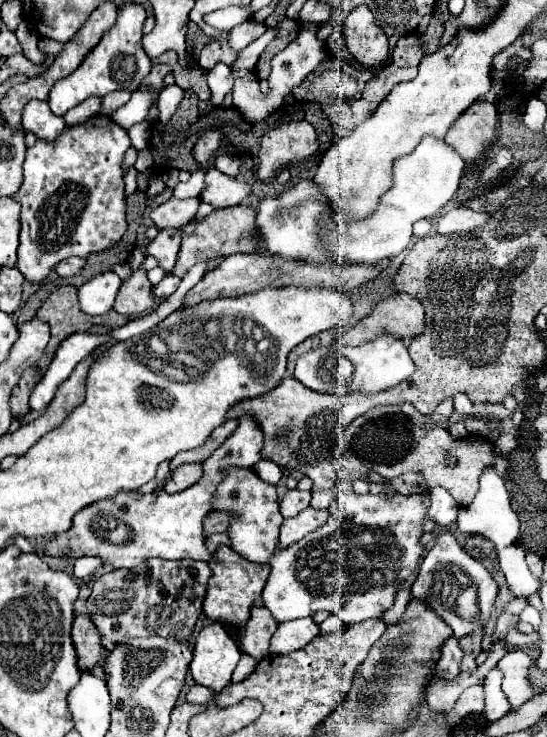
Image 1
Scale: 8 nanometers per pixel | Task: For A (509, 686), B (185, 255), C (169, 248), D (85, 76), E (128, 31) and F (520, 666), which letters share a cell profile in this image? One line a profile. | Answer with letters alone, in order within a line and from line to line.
A F
B
C
D E

